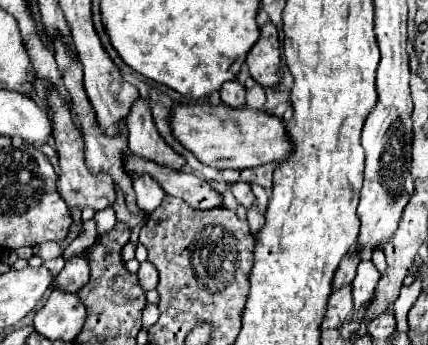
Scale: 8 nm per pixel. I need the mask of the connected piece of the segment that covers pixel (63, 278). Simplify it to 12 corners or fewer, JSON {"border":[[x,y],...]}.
{"border":[[87,250],[65,260],[53,286],[79,292],[89,282]]}

